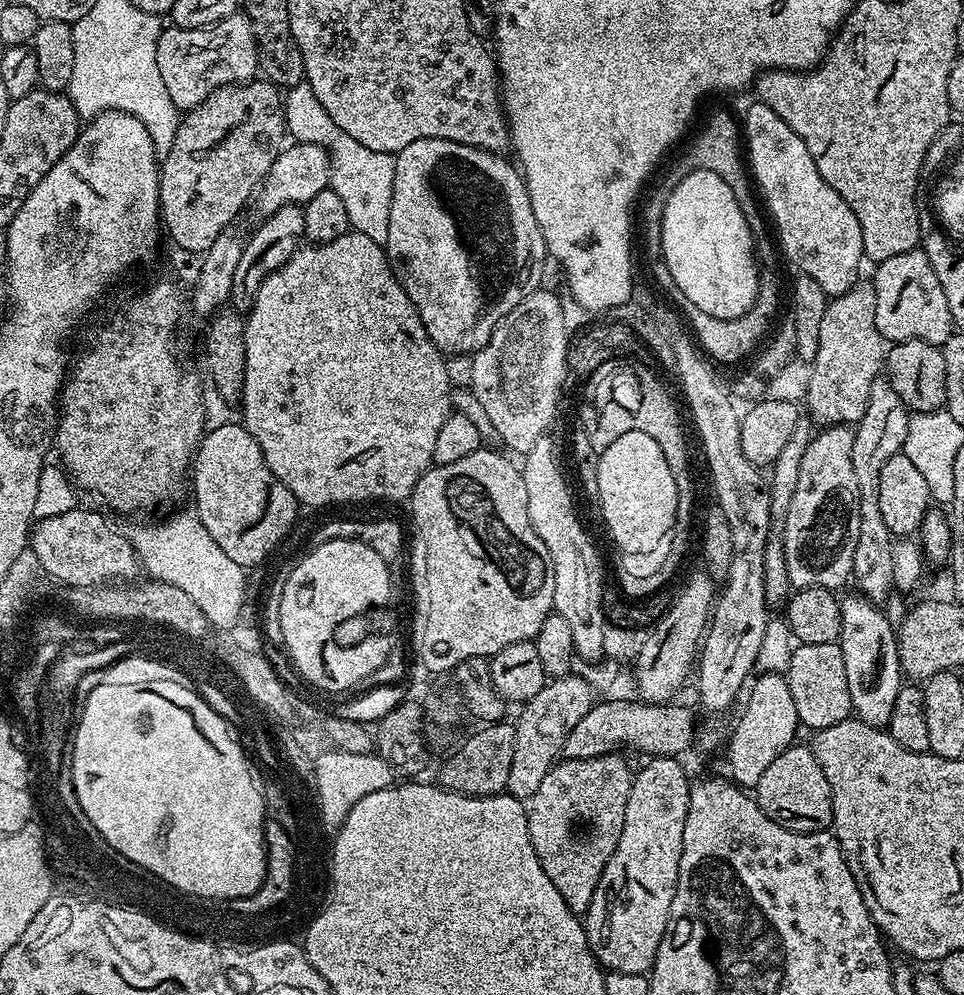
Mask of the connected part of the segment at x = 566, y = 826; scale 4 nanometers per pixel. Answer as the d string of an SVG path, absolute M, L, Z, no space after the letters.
M609 754L585 760L561 759L552 765L538 792L526 800L534 854L538 854L538 862L542 862L546 878L554 882L566 906L570 906L570 910L577 914L588 911L590 898L594 898L594 890L602 878L602 870L606 870L606 862L610 862L610 856L618 846L618 838L622 838L622 822L626 822L626 798L630 798L634 775L633 769L628 769L622 757L620 754Z

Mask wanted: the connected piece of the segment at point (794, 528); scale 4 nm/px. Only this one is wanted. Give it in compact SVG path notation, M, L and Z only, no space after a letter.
M824 426L813 435L812 441L806 448L806 454L802 456L801 469L799 471L798 486L794 489L794 496L790 499L789 512L782 521L782 537L785 546L786 570L789 571L789 582L793 589L801 588L831 588L840 590L844 583L852 580L852 563L854 562L854 546L858 542L858 526L860 525L860 495L858 494L858 481L854 475L854 462L852 461L852 437L853 429L848 426Z

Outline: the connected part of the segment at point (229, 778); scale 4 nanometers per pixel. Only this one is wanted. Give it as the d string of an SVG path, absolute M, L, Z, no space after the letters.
M100 688L96 696L88 703L88 712L78 713L78 723L74 728L73 748L73 788L76 791L78 803L82 810L94 822L94 830L118 850L130 862L150 870L166 883L177 885L179 888L192 888L195 896L208 901L215 896L219 902L229 902L234 899L254 895L262 886L264 873L267 870L268 853L266 851L266 835L264 836L264 820L266 813L264 803L256 797L256 791L250 790L248 776L240 776L240 758L224 758L224 752L216 748L216 744L208 744L208 736L198 736L192 732L192 720L186 718L184 711L172 710L170 704L160 704L163 696L136 696L136 688Z

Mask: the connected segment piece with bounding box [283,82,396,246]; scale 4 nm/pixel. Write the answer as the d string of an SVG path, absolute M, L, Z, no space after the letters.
M302 83L287 89L283 97L284 123L286 132L293 141L302 144L320 144L328 150L332 158L332 179L330 187L346 202L346 214L349 225L355 231L366 234L366 238L374 238L383 246L386 234L390 234L390 198L394 194L394 170L396 157L390 152L366 150L362 142L354 142L350 134L346 134L322 110L318 98L314 98L314 90L309 84Z

